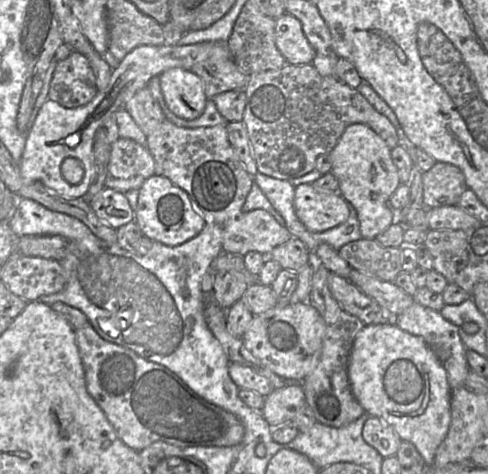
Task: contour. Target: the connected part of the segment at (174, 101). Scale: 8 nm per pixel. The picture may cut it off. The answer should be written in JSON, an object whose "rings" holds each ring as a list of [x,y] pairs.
{"rings":[[[171,68],[155,79],[173,114],[182,119],[193,120],[203,113],[209,99],[199,76],[180,68]]]}

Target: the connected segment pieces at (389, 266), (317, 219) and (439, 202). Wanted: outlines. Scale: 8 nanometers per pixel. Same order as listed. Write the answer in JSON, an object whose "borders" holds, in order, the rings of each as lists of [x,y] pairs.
{"borders":[[[[373,239],[349,242],[337,253],[354,270],[382,281],[393,282],[402,271],[401,248],[384,247]]],[[[310,184],[295,188],[294,209],[297,217],[311,232],[324,232],[345,222],[351,212],[339,194],[318,192]]],[[[436,161],[421,175],[423,205],[426,208],[457,205],[468,188],[462,170],[454,164]]]]}

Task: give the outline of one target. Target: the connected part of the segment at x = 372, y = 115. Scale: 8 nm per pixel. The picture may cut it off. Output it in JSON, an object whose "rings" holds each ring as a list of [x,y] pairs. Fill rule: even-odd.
{"rings":[[[287,63],[277,70],[258,72],[250,75],[249,83],[244,90],[246,96],[246,106],[242,122],[247,128],[249,144],[252,156],[256,163],[257,172],[280,180],[290,180],[299,178],[315,170],[316,159],[322,154],[330,154],[345,129],[351,124],[364,124],[371,128],[386,144],[392,149],[400,145],[400,138],[397,129],[384,115],[380,114],[375,108],[361,95],[356,89],[351,88],[335,76],[321,76],[315,68],[309,65],[291,65]]]}

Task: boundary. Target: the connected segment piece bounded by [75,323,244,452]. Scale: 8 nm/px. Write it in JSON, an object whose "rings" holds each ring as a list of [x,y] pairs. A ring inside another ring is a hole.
{"rings":[[[90,323],[75,330],[75,335],[85,371],[87,391],[120,440],[129,448],[137,452],[155,442],[177,447],[226,447],[242,440],[244,426],[235,415],[201,398],[165,366],[148,361],[128,348],[104,340]]]}

